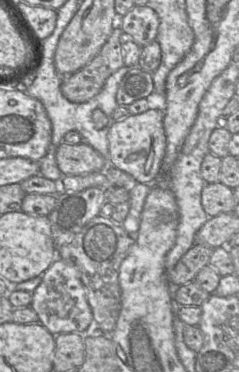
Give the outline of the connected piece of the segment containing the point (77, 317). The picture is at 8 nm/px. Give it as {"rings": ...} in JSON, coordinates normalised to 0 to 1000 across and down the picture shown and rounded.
{"rings":[[[238,691],[176,737],[172,761],[134,785],[130,828],[172,868],[209,895],[368,895],[393,855],[360,801],[360,777],[339,755],[335,734],[301,712]]]}

